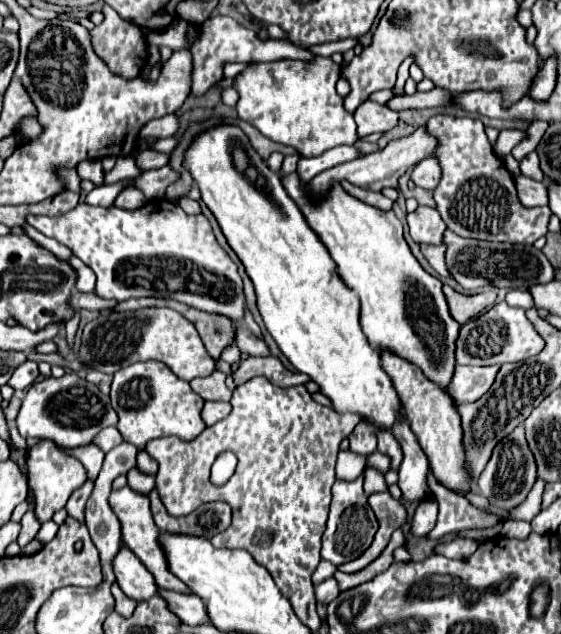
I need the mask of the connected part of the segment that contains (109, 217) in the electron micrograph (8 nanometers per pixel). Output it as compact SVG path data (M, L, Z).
M166 198L150 200L142 208L136 208L136 210L122 210L116 206L98 208L98 206L88 206L80 202L78 208L58 218L28 216L28 224L40 230L44 236L54 238L60 244L68 246L86 266L90 266L94 274L98 276L96 292L104 300L116 298L118 302L122 302L128 298L142 298L142 296L172 298L172 300L190 304L194 308L200 308L212 314L228 316L236 324L244 320L246 298L242 290L242 278L232 258L218 244L212 232L212 226L204 214L190 216L178 204Z

